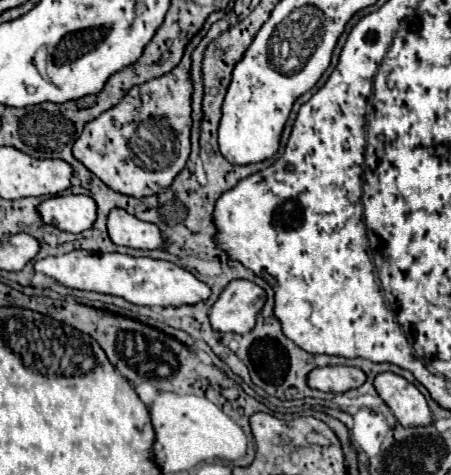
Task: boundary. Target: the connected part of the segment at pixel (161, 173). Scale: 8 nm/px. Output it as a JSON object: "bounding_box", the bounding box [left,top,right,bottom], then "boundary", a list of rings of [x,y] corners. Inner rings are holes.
{"bounding_box":[74,14,214,198],"boundary":[[[212,14],[204,30],[188,44],[182,62],[172,72],[132,88],[116,108],[102,112],[96,120],[84,126],[82,136],[74,144],[74,156],[112,190],[134,198],[152,196],[168,188],[184,170],[190,156],[194,92],[190,82],[190,54],[214,20]]]}

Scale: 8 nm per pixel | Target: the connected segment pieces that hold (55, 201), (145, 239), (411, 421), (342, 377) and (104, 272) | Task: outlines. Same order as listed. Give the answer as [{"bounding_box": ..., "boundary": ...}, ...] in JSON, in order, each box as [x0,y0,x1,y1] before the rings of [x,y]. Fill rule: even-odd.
[{"bounding_box":[40,194,96,234],"boundary":[[[84,194],[52,196],[40,204],[40,214],[46,224],[64,232],[80,234],[92,228],[96,220],[96,202]]]},{"bounding_box":[108,208,166,250],"boundary":[[[114,208],[108,214],[108,234],[110,240],[120,246],[142,248],[142,250],[154,250],[166,246],[166,238],[162,236],[156,224],[138,220],[136,216],[124,212],[122,208]]]},{"bounding_box":[374,372,434,428],"boundary":[[[382,372],[376,376],[374,386],[378,396],[388,404],[388,408],[404,428],[430,426],[434,422],[424,394],[402,376]]]},{"bounding_box":[308,366,366,392],"boundary":[[[326,366],[326,368],[314,368],[308,374],[308,386],[322,390],[322,392],[346,392],[352,388],[358,388],[366,382],[366,374],[360,368],[352,366]]]},{"bounding_box":[34,250,210,306],"boundary":[[[72,250],[62,256],[48,256],[34,264],[36,272],[58,280],[60,284],[76,290],[92,290],[112,296],[122,296],[138,306],[182,306],[198,304],[210,298],[210,286],[198,280],[192,272],[166,262],[152,258],[134,258],[130,254],[104,254],[88,250]]]}]

